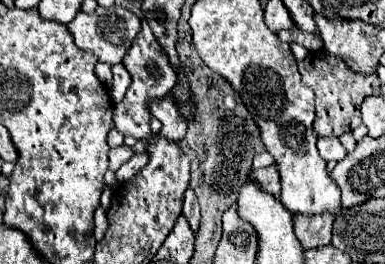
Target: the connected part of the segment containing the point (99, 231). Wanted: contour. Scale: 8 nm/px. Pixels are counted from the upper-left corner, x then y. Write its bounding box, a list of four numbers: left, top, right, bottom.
[95,208,107,242]

